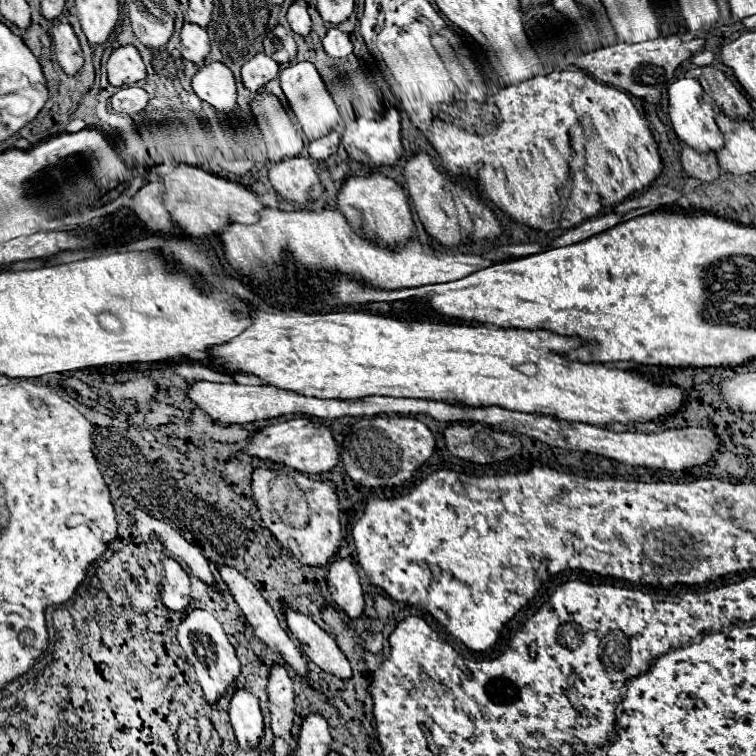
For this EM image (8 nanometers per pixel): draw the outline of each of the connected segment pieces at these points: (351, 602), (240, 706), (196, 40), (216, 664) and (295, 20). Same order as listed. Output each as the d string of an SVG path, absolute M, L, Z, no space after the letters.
M337 559L329 565L327 585L333 601L347 613L349 619L359 619L365 611L363 587L355 565L347 559Z
M245 689L235 691L235 695L231 699L229 719L235 729L239 747L243 751L257 749L263 739L263 715L259 711L257 697Z
M185 21L185 25L181 27L181 45L183 45L181 55L197 65L203 63L203 59L209 55L209 49L211 49L207 31L189 21Z
M193 609L193 611L189 611L187 619L179 625L179 629L177 629L177 641L181 643L183 651L187 653L187 657L191 659L191 663L195 667L195 673L197 673L197 679L199 679L199 683L203 687L207 703L211 707L215 707L215 703L223 695L227 695L227 691L231 687L235 687L235 681L241 675L239 657L235 653L235 647L229 643L227 633L223 631L223 627L219 625L219 621L209 611Z
M295 1L289 5L287 11L287 21L291 25L291 29L299 35L309 35L311 31L311 17L307 13L307 5L303 1Z

